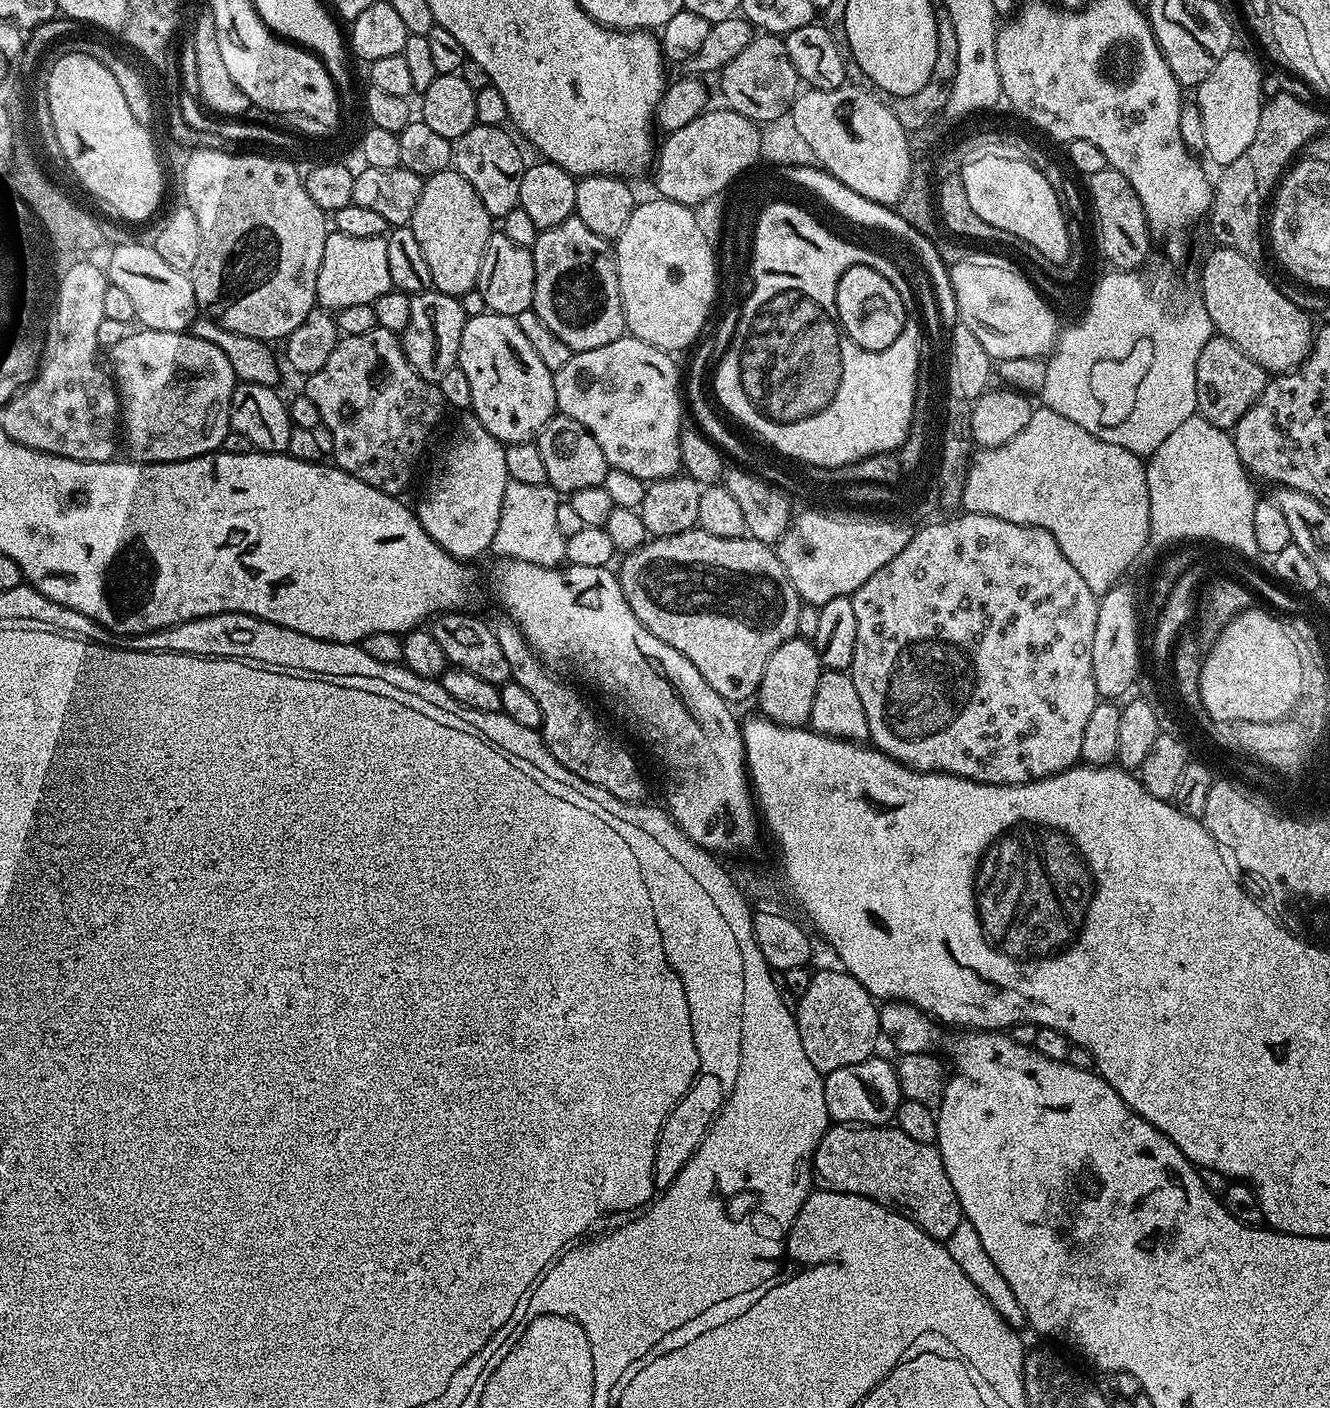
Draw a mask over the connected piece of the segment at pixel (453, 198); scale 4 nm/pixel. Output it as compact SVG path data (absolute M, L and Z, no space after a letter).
M449 170L425 179L410 231L418 242L422 258L426 258L426 266L432 275L431 287L435 291L459 298L475 289L482 254L494 231L492 224L493 216L486 206L482 206L482 198L478 198L474 186L470 186L462 174Z

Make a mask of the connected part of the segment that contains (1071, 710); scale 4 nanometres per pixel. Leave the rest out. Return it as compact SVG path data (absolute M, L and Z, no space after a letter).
M977 512L956 514L932 525L917 527L913 531L912 540L906 546L906 550L902 550L902 554L898 554L898 558L890 558L890 562L886 562L886 566L882 566L882 570L878 570L878 574L874 574L874 578L866 578L864 585L857 592L852 593L851 598L854 602L854 618L858 618L858 642L854 642L854 658L850 675L858 690L858 698L862 701L862 710L866 710L866 722L871 743L881 752L894 758L898 763L904 764L907 768L913 768L915 772L950 772L954 776L977 780L983 784L1028 784L1032 780L1041 780L1043 776L1056 776L1060 772L1065 772L1080 760L1082 734L1086 731L1086 722L1098 702L1094 686L1094 666L1090 658L1090 650L1094 642L1094 626L1098 626L1098 597L1092 593L1090 586L1086 586L1086 581L1070 564L1070 559L1062 554L1062 548L1054 535L1038 526L1006 522L1002 518L994 518Z

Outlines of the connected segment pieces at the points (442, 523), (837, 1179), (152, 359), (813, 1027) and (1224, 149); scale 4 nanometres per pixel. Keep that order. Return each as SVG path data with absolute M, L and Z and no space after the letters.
M464 420L437 458L428 485L420 501L414 504L418 522L442 550L458 561L469 562L492 547L498 514L502 514L502 494L506 494L508 482L505 445L483 428L479 420Z
M833 1123L812 1156L815 1183L825 1192L869 1196L882 1206L910 1218L935 1240L946 1242L962 1220L958 1194L946 1178L946 1166L935 1144L914 1142L895 1126Z
M132 330L126 338L122 338L122 342L118 342L118 346L110 349L112 356L111 375L114 377L116 390L120 398L120 415L122 421L122 440L128 443L127 455L131 457L137 464L172 464L175 460L192 460L195 456L207 456L209 452L215 452L223 445L230 431L228 427L228 419L230 418L230 398L234 394L238 383L234 374L234 366L230 366L230 358L226 358L226 354L222 354L222 350L218 350L218 346L214 346L210 342L206 342L202 338L193 336L188 332L150 332L147 330Z
M836 968L813 971L806 994L798 998L797 1004L800 1005L794 1008L802 1050L806 1050L806 1058L810 1058L814 1070L822 1074L868 1060L877 1051L876 1043L882 1040L877 1001L858 978Z
M1229 50L1194 92L1194 103L1202 114L1202 127L1206 133L1204 152L1216 166L1223 166L1248 155L1248 147L1250 142L1254 142L1258 118L1266 99L1264 80L1260 77L1260 68L1255 58L1236 51Z

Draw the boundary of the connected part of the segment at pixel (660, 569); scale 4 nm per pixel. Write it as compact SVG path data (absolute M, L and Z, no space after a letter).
M697 526L682 534L657 536L649 539L640 548L627 553L619 561L619 564L618 575L622 594L626 594L626 602L630 602L630 610L634 610L638 622L642 622L642 626L646 626L646 630L650 630L650 634L654 634L654 638L662 638L662 642L666 642L666 646L674 646L674 650L678 650L678 654L690 658L690 662L694 662L698 674L702 674L702 678L706 678L706 682L710 682L712 689L723 700L735 702L735 700L744 700L747 696L755 697L760 691L762 674L766 670L766 662L770 662L770 654L774 654L774 650L778 650L778 646L782 646L782 642L786 642L797 635L796 627L798 626L798 612L802 603L801 598L794 590L794 586L778 558L775 547L764 544L760 540L754 540L747 534L738 538L714 538L714 534L706 534L706 530Z

